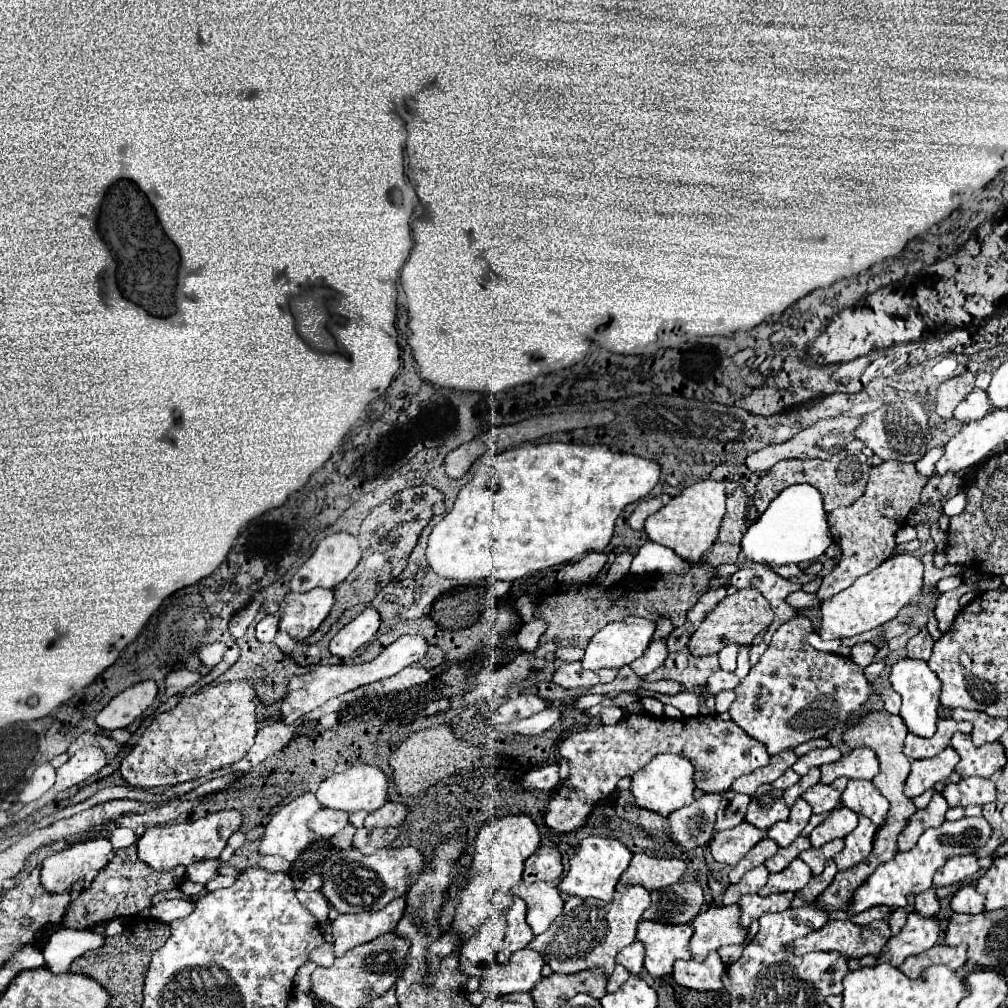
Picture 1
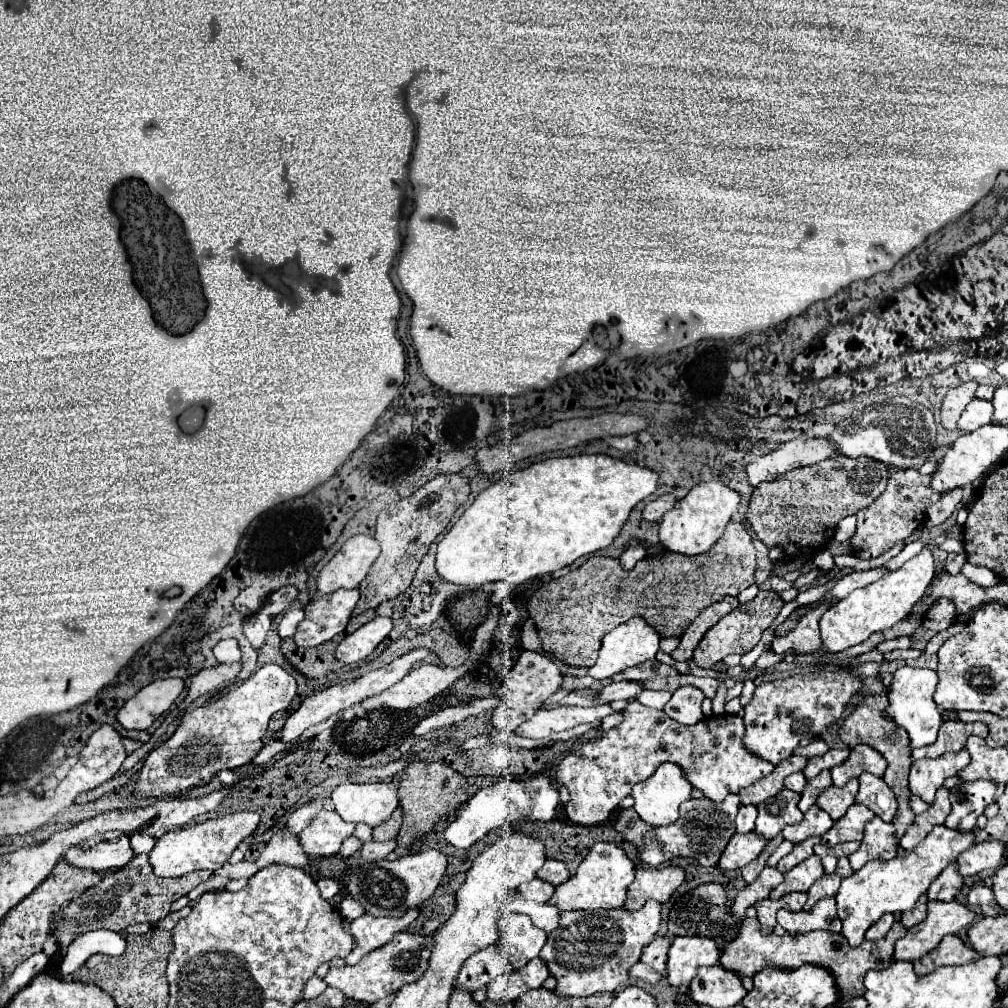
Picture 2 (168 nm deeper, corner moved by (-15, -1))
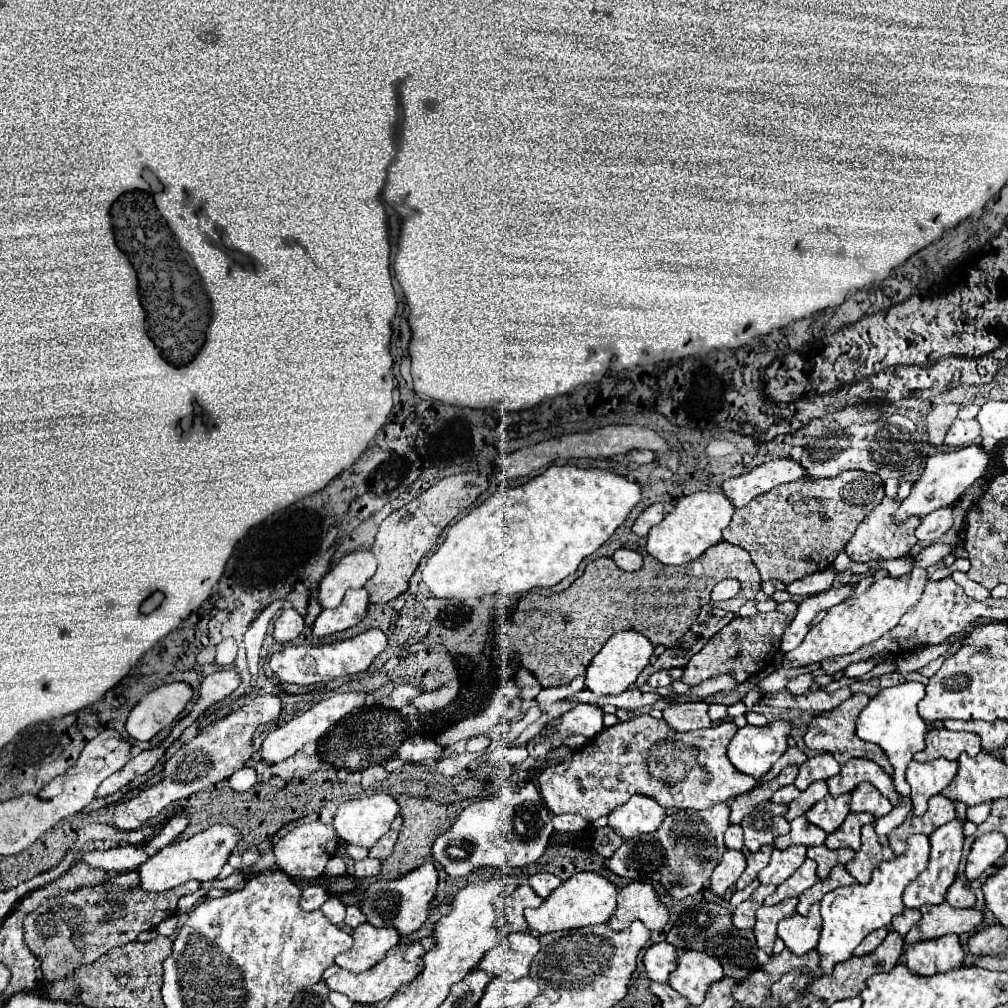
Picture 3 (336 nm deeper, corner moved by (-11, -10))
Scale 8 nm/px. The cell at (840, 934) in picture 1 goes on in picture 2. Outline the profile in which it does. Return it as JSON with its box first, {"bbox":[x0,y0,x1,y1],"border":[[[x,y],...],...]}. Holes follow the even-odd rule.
{"bbox":[720,917,906,1005],"border":[[[746,917],[740,925],[740,935],[738,939],[734,939],[720,957],[720,963],[724,965],[724,969],[734,971],[740,979],[744,977],[754,977],[756,973],[760,973],[766,965],[770,967],[778,967],[778,969],[798,969],[802,965],[818,965],[824,967],[828,971],[832,971],[836,987],[840,991],[840,999],[836,1005],[846,1003],[848,999],[854,997],[862,997],[864,995],[864,975],[872,969],[886,969],[892,963],[892,955],[894,955],[894,943],[904,937],[906,929],[896,921],[892,925],[892,929],[888,931],[888,935],[884,939],[878,941],[864,941],[860,947],[848,947],[848,943],[844,943],[844,937],[840,937],[838,933],[830,933],[830,931],[812,931],[812,933],[804,933],[804,935],[762,935],[760,931],[760,923],[756,919]]]}

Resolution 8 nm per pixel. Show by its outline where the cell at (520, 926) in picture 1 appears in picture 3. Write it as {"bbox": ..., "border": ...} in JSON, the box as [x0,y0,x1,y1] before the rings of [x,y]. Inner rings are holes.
{"bbox":[478,932,538,980],"border":[[[512,932],[480,960],[478,968],[502,976],[504,980],[518,980],[528,974],[530,962],[538,950],[538,936],[532,936],[532,932]]]}

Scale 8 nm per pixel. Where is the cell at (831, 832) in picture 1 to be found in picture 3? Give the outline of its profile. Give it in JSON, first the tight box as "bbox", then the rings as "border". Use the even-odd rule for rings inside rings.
{"bbox":[824,812,874,850],"border":[[[850,812],[846,816],[846,820],[842,822],[842,826],[838,830],[834,830],[832,834],[828,834],[828,838],[826,838],[824,844],[830,850],[842,848],[842,846],[852,848],[852,850],[858,850],[860,848],[860,830],[862,830],[862,826],[872,824],[872,822],[874,822],[874,816],[868,814],[868,812],[864,812],[864,814]]]}

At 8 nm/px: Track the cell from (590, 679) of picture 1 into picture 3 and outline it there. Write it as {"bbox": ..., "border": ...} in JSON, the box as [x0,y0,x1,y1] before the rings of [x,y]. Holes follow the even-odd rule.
{"bbox":[646,668,682,690],"border":[[[682,668],[658,670],[658,672],[650,674],[650,678],[648,678],[648,682],[646,682],[646,684],[648,684],[652,690],[660,690],[660,688],[670,686],[674,680],[680,680],[680,676],[682,676]]]}

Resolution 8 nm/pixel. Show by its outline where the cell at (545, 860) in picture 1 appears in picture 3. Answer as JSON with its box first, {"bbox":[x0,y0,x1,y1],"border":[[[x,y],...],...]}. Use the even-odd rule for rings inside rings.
{"bbox":[528,872,562,898],"border":[[[538,872],[538,874],[530,876],[530,878],[528,878],[528,882],[530,882],[532,890],[534,890],[540,898],[548,898],[548,896],[550,896],[550,892],[552,892],[552,890],[556,890],[556,888],[562,884],[562,880],[560,880],[560,878],[556,878],[554,874],[542,874],[542,872]]]}

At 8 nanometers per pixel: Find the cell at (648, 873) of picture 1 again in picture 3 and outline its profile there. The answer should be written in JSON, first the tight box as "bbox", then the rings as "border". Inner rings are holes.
{"bbox":[608,882,668,932],"border":[[[630,882],[618,892],[618,908],[608,924],[614,930],[624,930],[634,918],[642,920],[652,932],[660,930],[668,922],[666,904],[648,882]]]}

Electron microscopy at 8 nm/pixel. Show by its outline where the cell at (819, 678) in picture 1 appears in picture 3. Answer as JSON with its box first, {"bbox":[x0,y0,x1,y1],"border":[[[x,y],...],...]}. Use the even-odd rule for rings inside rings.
{"bbox":[728,720,794,780],"border":[[[774,720],[774,722],[768,722],[762,728],[758,728],[758,726],[744,726],[744,728],[740,728],[734,734],[734,738],[730,740],[730,744],[728,744],[728,758],[730,758],[730,762],[742,774],[748,774],[748,776],[760,780],[772,768],[772,764],[788,750],[788,736],[790,736],[792,728],[794,726],[792,726],[790,720]]]}

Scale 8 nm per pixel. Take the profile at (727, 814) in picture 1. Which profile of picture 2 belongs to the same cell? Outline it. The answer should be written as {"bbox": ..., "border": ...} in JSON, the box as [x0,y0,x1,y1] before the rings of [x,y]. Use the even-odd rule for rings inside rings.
{"bbox":[736,805,756,833],"border":[[[754,805],[740,807],[736,815],[736,833],[750,833],[754,829],[754,821],[756,821],[756,807]]]}

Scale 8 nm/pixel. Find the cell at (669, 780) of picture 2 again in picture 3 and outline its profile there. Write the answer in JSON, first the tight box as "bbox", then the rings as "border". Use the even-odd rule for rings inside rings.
{"bbox":[608,794,666,838],"border":[[[636,794],[626,804],[608,814],[608,826],[612,826],[622,838],[634,838],[638,834],[654,832],[664,818],[666,810],[656,800],[644,794]]]}

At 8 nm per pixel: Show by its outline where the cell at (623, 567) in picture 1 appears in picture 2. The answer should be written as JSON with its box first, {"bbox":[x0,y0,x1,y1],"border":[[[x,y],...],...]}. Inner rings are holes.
{"bbox":[620,545,646,569],"border":[[[634,545],[634,547],[628,547],[622,555],[620,555],[620,563],[624,569],[632,569],[640,559],[646,557],[646,549],[642,545]]]}

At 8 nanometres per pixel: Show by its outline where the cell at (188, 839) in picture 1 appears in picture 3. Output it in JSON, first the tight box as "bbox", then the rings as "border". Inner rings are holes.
{"bbox":[138,824,242,892],"border":[[[216,824],[204,832],[194,834],[188,840],[172,842],[172,844],[164,846],[162,850],[158,850],[154,856],[150,856],[148,862],[144,862],[138,868],[140,886],[150,892],[164,892],[164,890],[172,890],[172,888],[184,884],[188,880],[198,880],[198,882],[214,880],[214,878],[218,878],[222,866],[226,864],[228,856],[232,854],[232,850],[236,848],[236,844],[240,840],[242,840],[242,832],[236,826]]]}

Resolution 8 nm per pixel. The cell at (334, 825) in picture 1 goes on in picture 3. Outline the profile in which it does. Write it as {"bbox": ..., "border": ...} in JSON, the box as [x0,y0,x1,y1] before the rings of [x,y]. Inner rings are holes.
{"bbox":[274,822,338,878],"border":[[[306,822],[288,832],[282,840],[278,840],[274,854],[278,868],[286,872],[290,878],[318,878],[324,872],[326,862],[336,854],[336,846],[338,846],[338,836],[330,824]]]}

